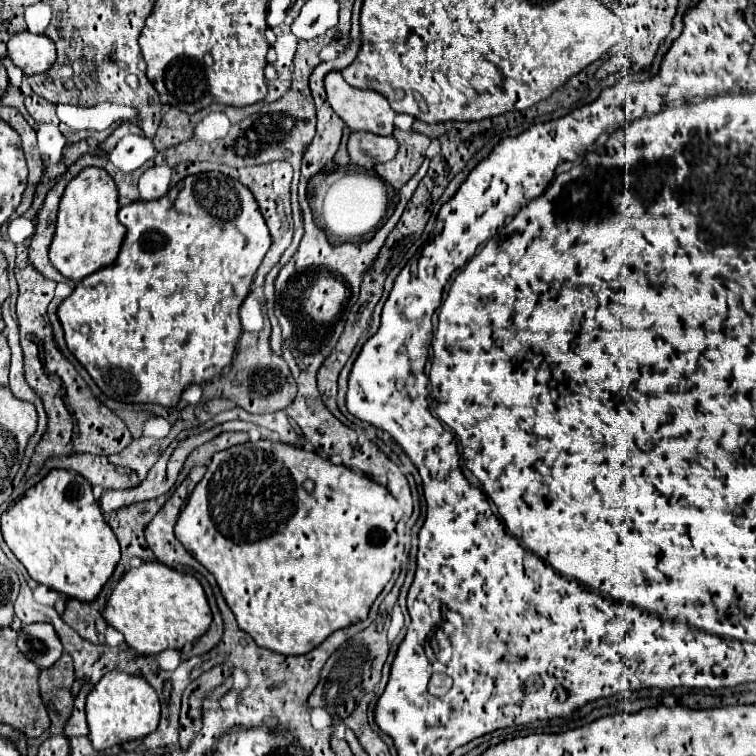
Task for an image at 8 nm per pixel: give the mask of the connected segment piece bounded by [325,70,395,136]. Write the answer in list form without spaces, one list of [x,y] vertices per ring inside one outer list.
[[[333,70],[333,72],[329,72],[325,76],[325,92],[327,92],[331,108],[347,124],[347,128],[351,128],[351,130],[367,130],[367,132],[373,132],[373,134],[379,134],[379,136],[391,136],[395,112],[391,110],[389,102],[381,94],[377,94],[373,90],[359,90],[359,88],[349,86],[343,80],[341,72],[337,72],[337,70]]]

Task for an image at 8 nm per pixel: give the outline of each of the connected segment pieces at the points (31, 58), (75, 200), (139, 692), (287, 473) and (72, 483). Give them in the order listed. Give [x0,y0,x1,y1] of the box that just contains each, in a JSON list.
[[7,32,55,74],[49,168,125,282],[85,672,159,752],[175,440,397,654],[1,470,119,602]]

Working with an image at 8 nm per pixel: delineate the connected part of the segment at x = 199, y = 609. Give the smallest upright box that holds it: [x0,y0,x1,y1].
[103,562,211,656]

